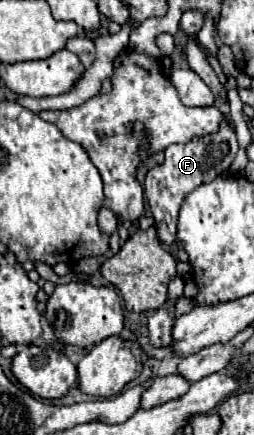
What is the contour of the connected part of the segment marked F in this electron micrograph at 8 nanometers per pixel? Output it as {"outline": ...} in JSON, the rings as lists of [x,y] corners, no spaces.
{"outline":[[[223,120],[221,130],[207,142],[201,144],[201,140],[189,140],[187,144],[171,144],[165,148],[165,160],[163,164],[153,166],[145,176],[145,196],[149,202],[149,208],[153,212],[157,236],[163,244],[175,244],[177,240],[177,216],[181,202],[189,192],[193,192],[199,184],[215,180],[223,170],[227,170],[237,154],[237,136]]]}

